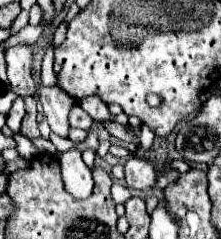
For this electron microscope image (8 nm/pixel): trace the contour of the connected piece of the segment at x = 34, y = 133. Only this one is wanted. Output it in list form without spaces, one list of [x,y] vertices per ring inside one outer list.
[[[30,97],[29,103],[27,103],[27,113],[21,123],[21,135],[27,139],[41,137],[39,129],[37,129],[37,113],[37,101],[34,97]]]

